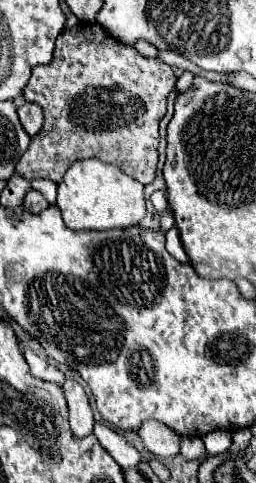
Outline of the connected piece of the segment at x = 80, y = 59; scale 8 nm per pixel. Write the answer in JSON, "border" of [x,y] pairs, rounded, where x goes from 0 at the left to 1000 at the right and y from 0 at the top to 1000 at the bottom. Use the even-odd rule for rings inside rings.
{"border":[[[305,46],[227,75],[203,128],[125,141],[109,178],[86,186],[86,199],[109,211],[141,211],[164,224],[172,257],[164,269],[125,286],[109,311],[78,323],[63,360],[102,373],[188,369],[203,377],[234,377],[250,356],[297,331],[383,327],[461,344],[563,385],[594,381],[617,335],[617,253],[648,236],[648,199],[680,174],[688,157],[633,124],[555,116],[516,95],[484,95],[477,87],[422,79],[391,50]]]}

